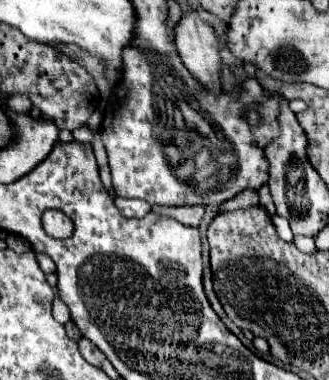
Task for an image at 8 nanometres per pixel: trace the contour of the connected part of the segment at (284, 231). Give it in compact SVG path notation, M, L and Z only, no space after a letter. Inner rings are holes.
M273 216L273 224L275 224L275 228L277 228L277 234L279 234L285 242L293 242L293 232L291 232L287 220L283 220L281 216Z

